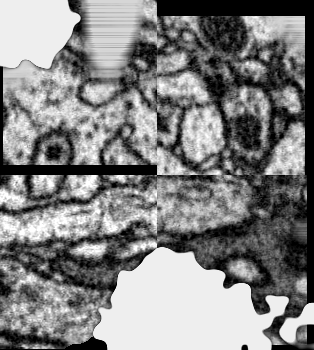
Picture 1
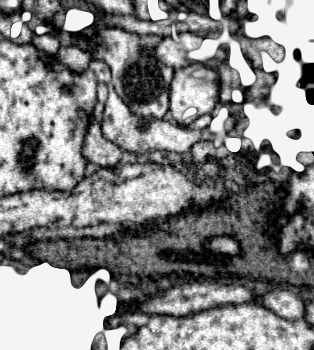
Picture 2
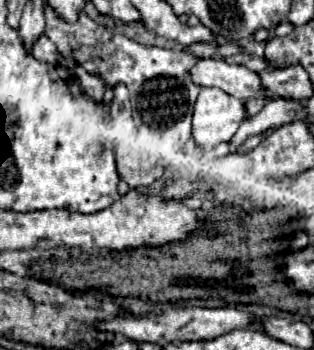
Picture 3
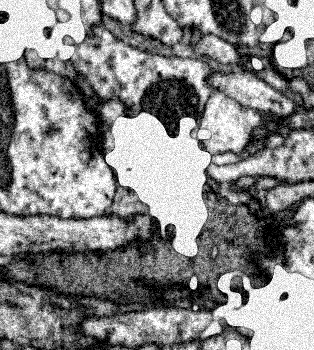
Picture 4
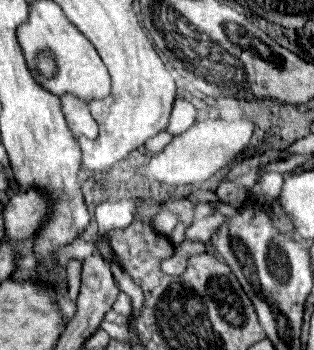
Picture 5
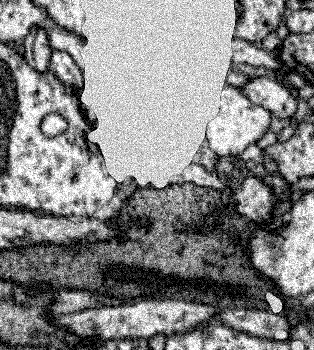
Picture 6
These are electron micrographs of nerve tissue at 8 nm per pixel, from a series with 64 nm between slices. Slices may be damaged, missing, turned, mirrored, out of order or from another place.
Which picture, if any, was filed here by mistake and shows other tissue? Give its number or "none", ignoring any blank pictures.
5

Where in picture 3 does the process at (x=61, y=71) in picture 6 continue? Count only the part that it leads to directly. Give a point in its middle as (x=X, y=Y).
(x=44, y=51)

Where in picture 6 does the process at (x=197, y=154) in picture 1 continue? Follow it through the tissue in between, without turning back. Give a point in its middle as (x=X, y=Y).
(x=232, y=123)

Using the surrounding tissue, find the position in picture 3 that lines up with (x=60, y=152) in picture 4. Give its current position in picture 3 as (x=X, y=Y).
(x=66, y=148)

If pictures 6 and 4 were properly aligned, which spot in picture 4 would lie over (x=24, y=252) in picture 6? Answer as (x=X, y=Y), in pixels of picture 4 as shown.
(x=23, y=256)

